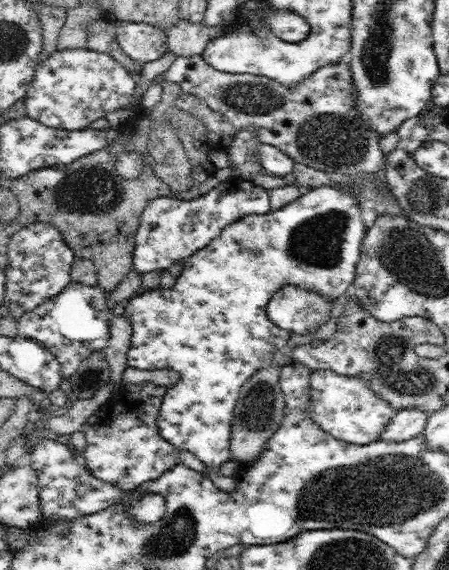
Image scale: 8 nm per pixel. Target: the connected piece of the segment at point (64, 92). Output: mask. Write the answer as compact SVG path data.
M87 48L65 49L52 52L42 61L24 97L27 117L45 126L71 131L86 129L113 110L133 110L138 80L117 63L109 51L99 53Z

